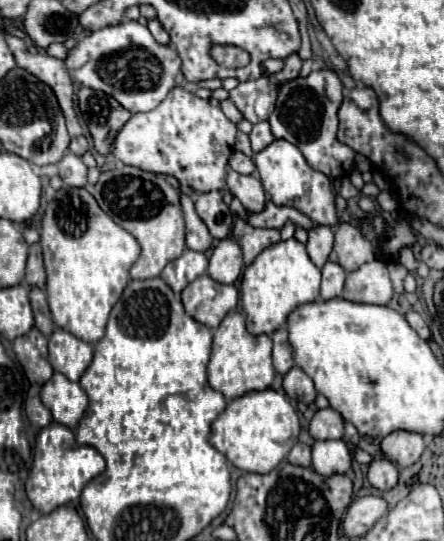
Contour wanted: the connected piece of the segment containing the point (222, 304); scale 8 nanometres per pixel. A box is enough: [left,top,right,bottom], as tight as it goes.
[181,275,239,329]

